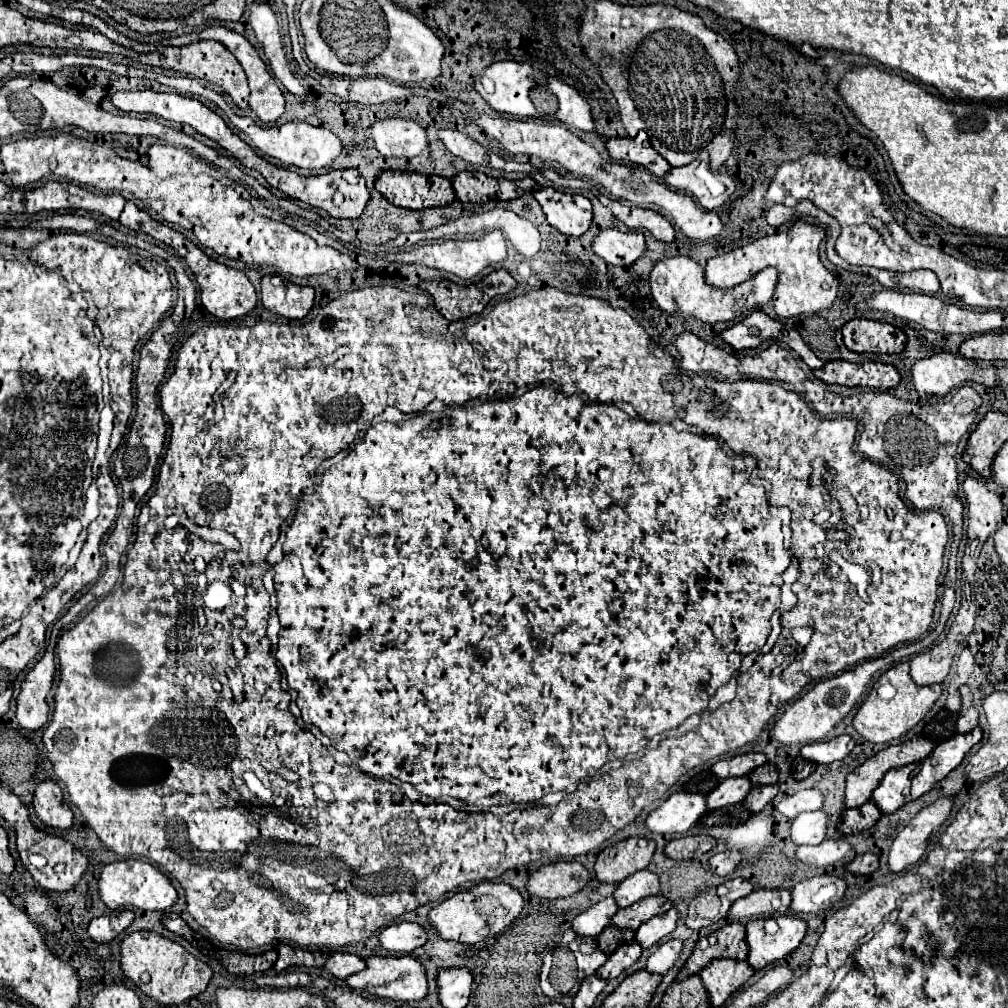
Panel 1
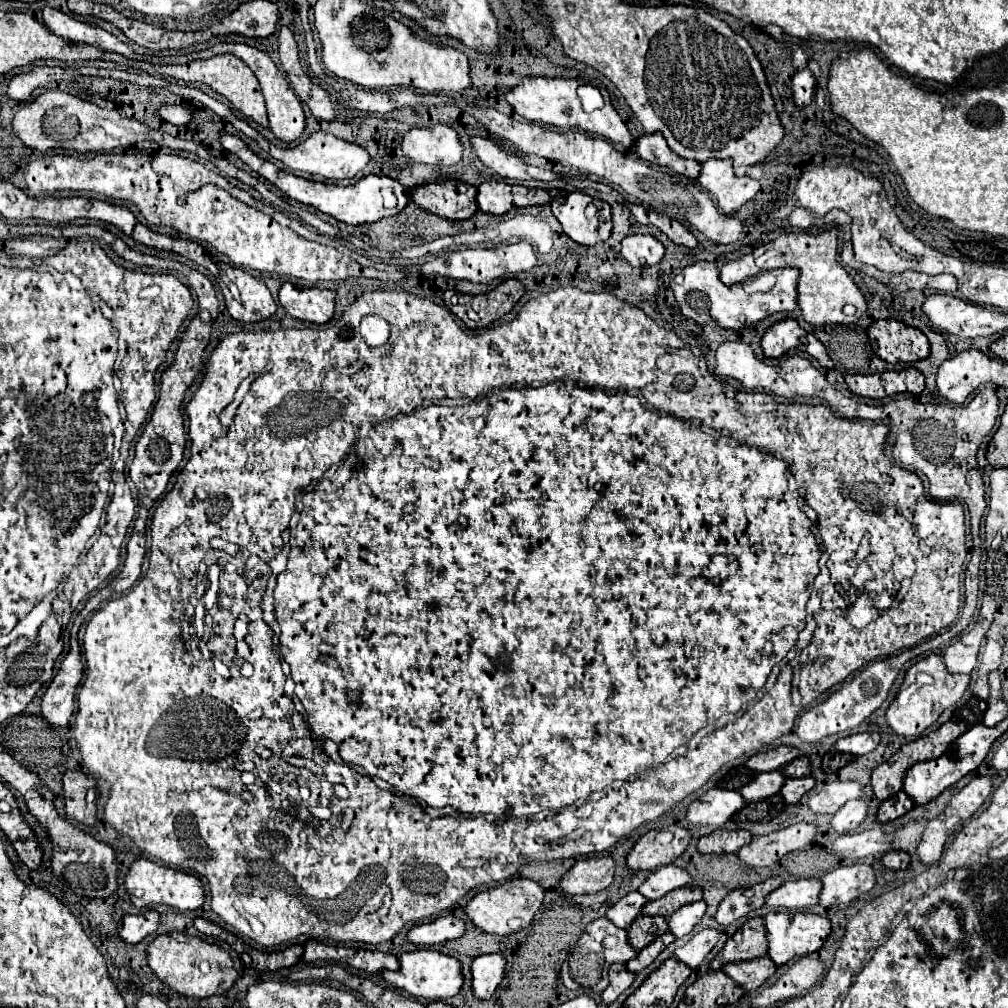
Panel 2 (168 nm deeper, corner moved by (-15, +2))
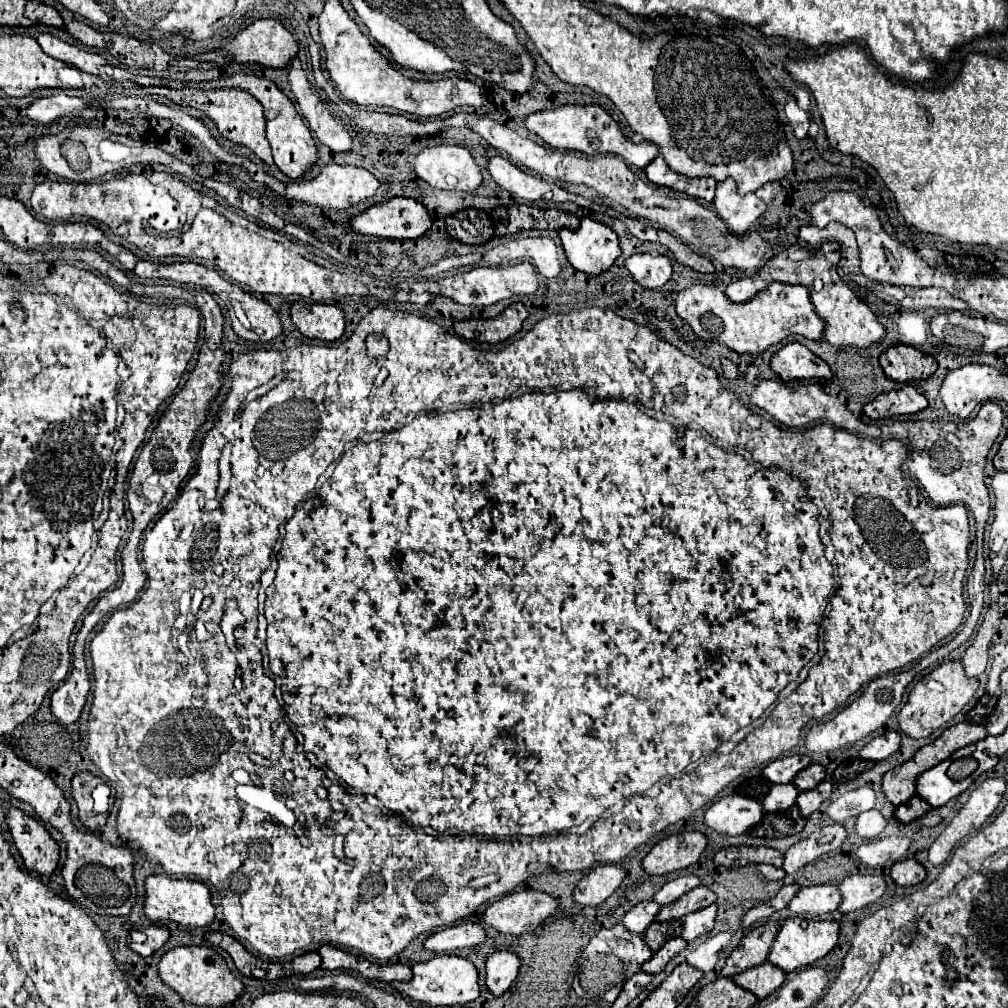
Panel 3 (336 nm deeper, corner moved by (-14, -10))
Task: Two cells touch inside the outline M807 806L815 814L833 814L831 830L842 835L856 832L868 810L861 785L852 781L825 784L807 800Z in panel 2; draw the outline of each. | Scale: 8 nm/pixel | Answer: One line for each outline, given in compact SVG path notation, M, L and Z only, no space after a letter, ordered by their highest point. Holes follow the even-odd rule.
M831 782L815 792L807 806L815 814L833 814L850 800L862 799L862 787L858 782Z
M865 799L850 800L842 807L839 807L831 818L831 830L841 833L854 833L862 824L868 810L868 803Z

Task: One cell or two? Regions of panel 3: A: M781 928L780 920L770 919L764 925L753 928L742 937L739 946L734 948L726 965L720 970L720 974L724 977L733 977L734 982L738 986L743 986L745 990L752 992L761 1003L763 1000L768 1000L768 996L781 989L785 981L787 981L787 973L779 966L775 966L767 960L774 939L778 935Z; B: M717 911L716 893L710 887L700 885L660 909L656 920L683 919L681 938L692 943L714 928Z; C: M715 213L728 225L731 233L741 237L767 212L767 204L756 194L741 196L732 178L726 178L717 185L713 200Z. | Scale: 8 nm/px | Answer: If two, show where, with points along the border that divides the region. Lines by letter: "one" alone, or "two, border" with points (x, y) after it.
A: two, border (766, 958), (763, 962), (745, 969), (733, 977)
B: two, border (716, 903), (710, 903), (692, 911), (683, 919)
C: one

